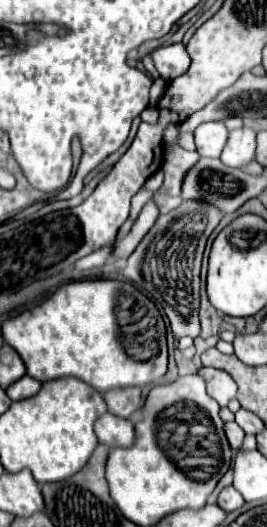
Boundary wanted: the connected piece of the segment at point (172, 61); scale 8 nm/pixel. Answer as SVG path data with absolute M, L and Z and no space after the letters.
M171 44L171 46L155 48L151 52L151 58L153 58L153 64L155 64L157 72L167 82L185 74L187 68L189 68L189 62L191 62L183 44Z

